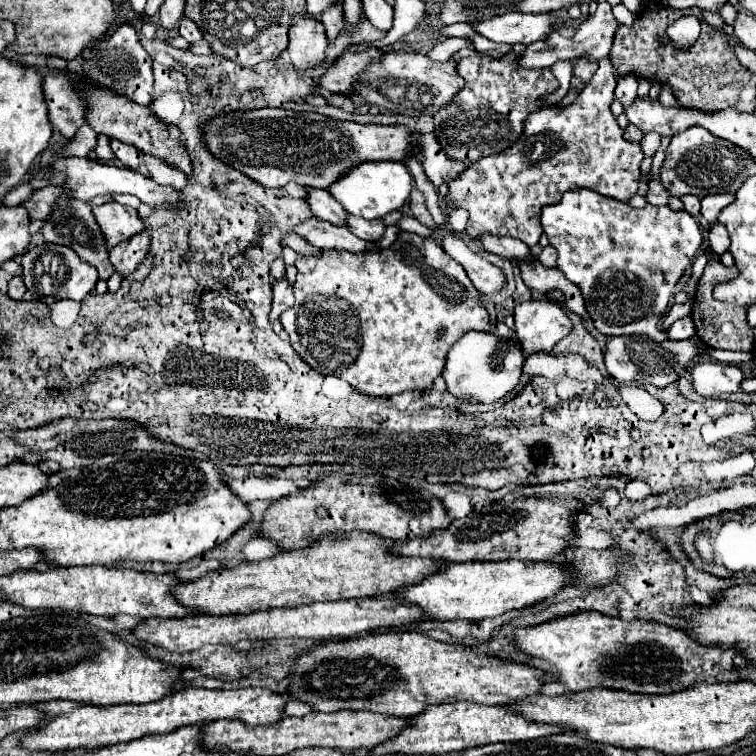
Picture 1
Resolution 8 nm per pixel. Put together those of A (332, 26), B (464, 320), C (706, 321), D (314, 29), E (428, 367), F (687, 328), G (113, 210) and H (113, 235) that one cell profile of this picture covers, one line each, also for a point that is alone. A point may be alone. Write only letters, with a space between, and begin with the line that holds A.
A
B E
C
D
F
G H

